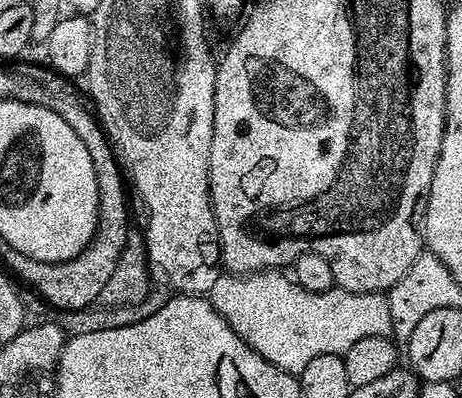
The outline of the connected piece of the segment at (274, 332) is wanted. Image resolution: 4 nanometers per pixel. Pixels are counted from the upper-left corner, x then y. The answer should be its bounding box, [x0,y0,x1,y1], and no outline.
[210,271,392,375]

